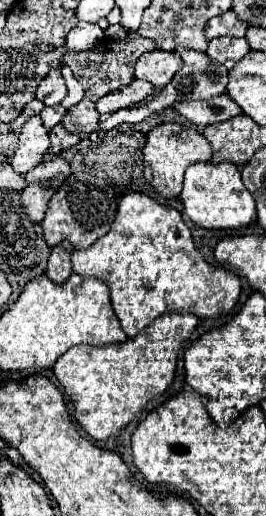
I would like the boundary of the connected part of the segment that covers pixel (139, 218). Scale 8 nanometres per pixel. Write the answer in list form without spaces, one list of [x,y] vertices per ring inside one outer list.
[[[138,192],[126,194],[120,200],[116,220],[112,222],[108,234],[98,238],[90,248],[72,252],[72,268],[76,274],[84,278],[98,278],[110,288],[112,308],[128,338],[134,338],[158,316],[164,316],[168,312],[192,312],[198,318],[216,320],[220,316],[230,314],[240,296],[240,278],[224,268],[212,268],[204,262],[204,258],[194,246],[192,234],[184,224],[180,212],[170,206],[162,206],[150,196]]]

